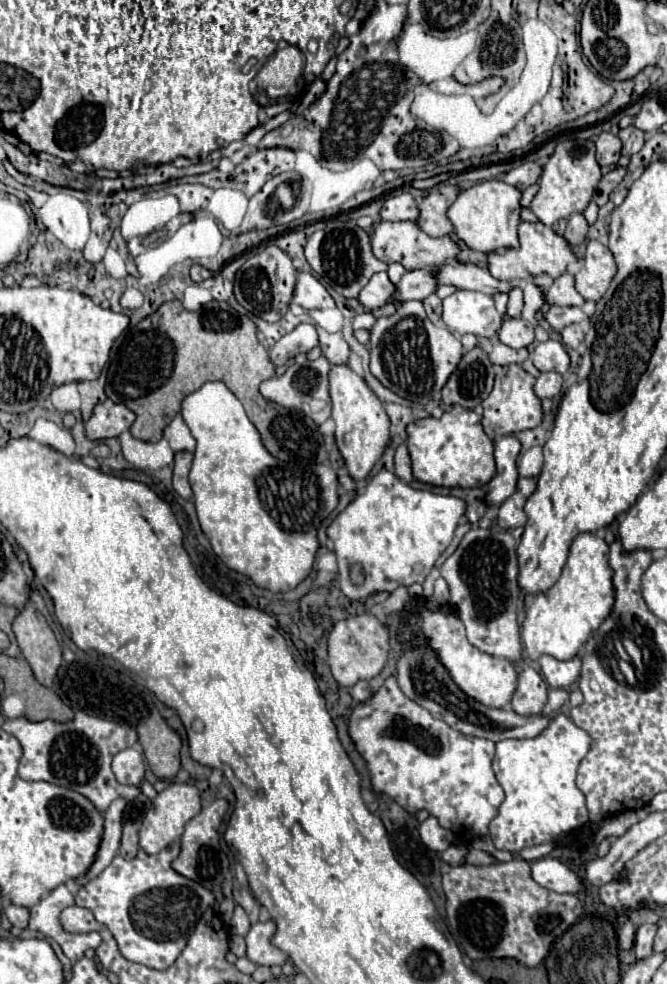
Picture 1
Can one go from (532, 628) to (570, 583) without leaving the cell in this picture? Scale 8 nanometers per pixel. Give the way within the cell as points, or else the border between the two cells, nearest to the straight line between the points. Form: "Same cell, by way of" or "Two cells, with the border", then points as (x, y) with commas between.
Same cell, by way of (558, 610)

